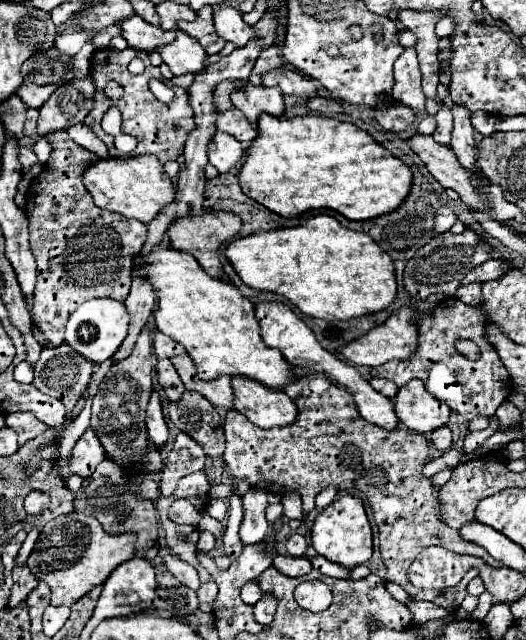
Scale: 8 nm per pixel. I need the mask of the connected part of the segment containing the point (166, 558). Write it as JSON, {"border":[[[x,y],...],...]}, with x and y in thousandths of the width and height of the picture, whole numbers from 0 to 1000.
{"border":[[[304,855],[304,858],[300,858],[300,867],[308,870],[308,877],[312,877],[312,883],[319,886],[319,892],[331,895],[331,902],[342,905],[346,914],[354,914],[354,917],[361,917],[361,920],[369,920],[369,923],[376,920],[376,914],[380,914],[376,895],[373,895],[361,883],[354,883],[346,873],[338,873],[335,867],[327,867],[316,855]]]}

